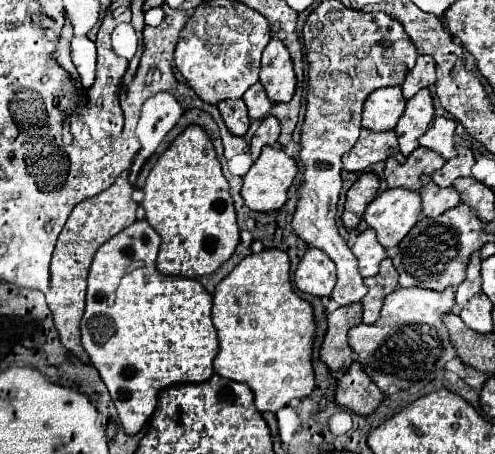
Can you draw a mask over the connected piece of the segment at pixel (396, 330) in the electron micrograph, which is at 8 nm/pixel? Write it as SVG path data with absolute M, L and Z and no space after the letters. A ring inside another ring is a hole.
M399 288L385 298L381 318L375 324L359 324L349 330L349 346L357 354L357 362L381 388L381 392L387 392L391 386L407 390L415 382L443 378L445 364L457 356L449 330L443 324L443 316L449 314L453 306L453 288L445 288L443 292Z

